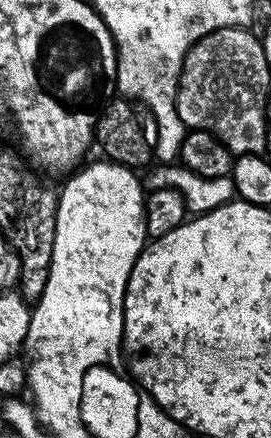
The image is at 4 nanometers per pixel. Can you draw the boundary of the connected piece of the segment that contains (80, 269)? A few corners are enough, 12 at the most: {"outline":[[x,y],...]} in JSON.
{"outline":[[95,163],[57,199],[30,342],[119,363],[143,252],[136,172]]}

